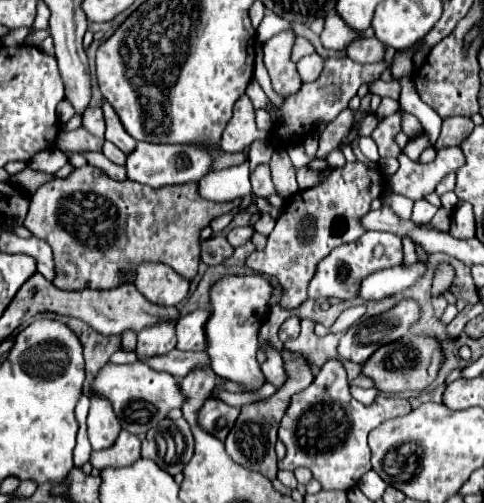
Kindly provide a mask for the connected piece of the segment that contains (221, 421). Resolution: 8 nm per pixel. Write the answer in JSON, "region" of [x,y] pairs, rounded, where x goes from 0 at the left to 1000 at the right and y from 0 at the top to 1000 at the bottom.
{"region":[[[426,793],[426,801],[417,805],[417,813],[409,821],[409,837],[430,861],[438,861],[455,877],[463,877],[467,865],[475,861],[475,853],[483,849],[492,825],[496,825],[496,813],[475,809],[450,793]]]}

